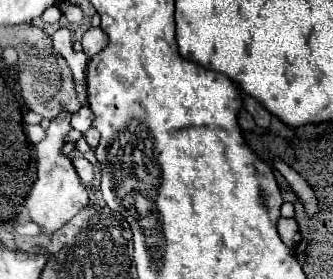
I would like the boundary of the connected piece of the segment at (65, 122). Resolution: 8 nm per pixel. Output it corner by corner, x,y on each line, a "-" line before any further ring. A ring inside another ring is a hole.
61,109
59,115
51,121
47,137
39,143
39,161
35,165
37,179
25,199
25,207
29,209
31,219
41,225
43,233
53,233
61,229
73,215
77,215
89,203
89,193
73,167
73,159
63,153
65,139
71,129
71,113
67,109

